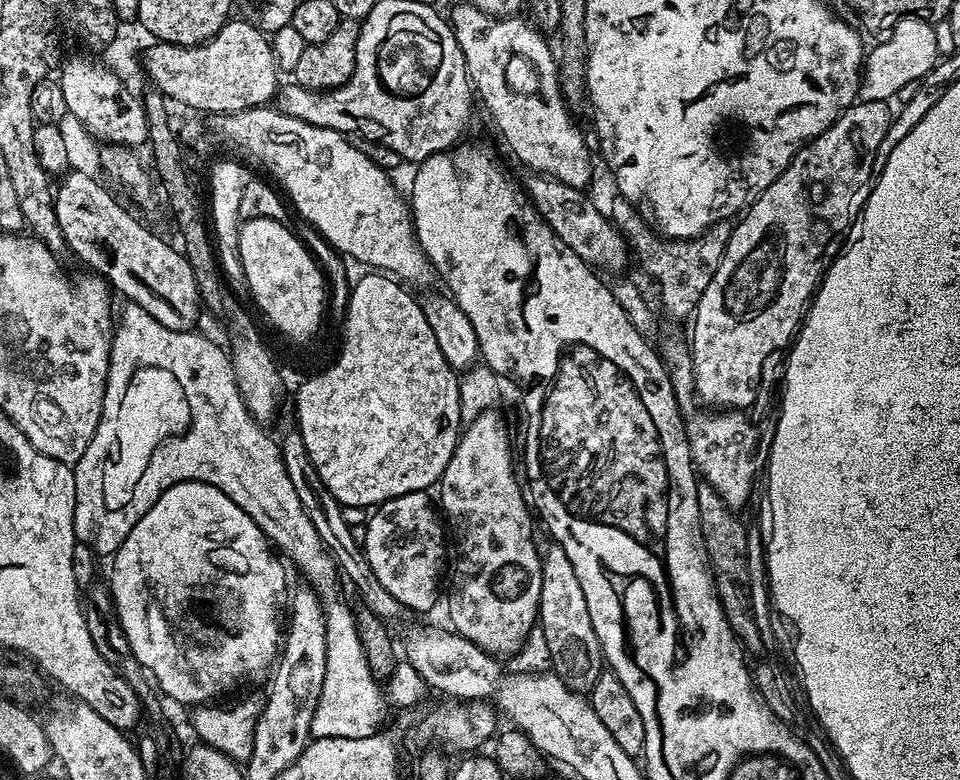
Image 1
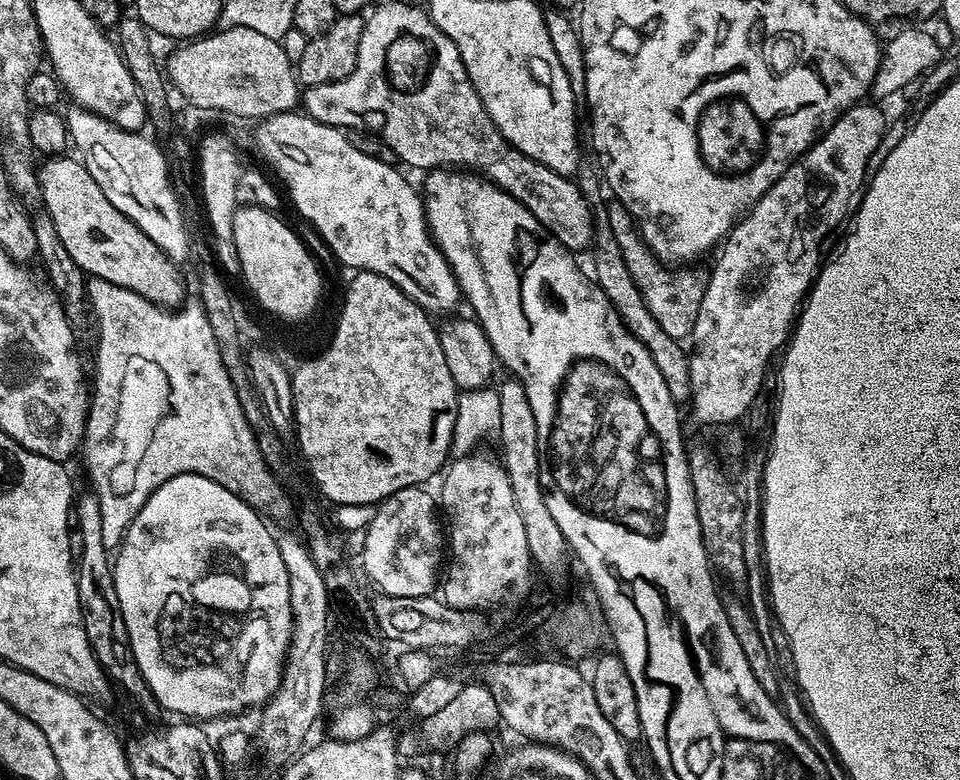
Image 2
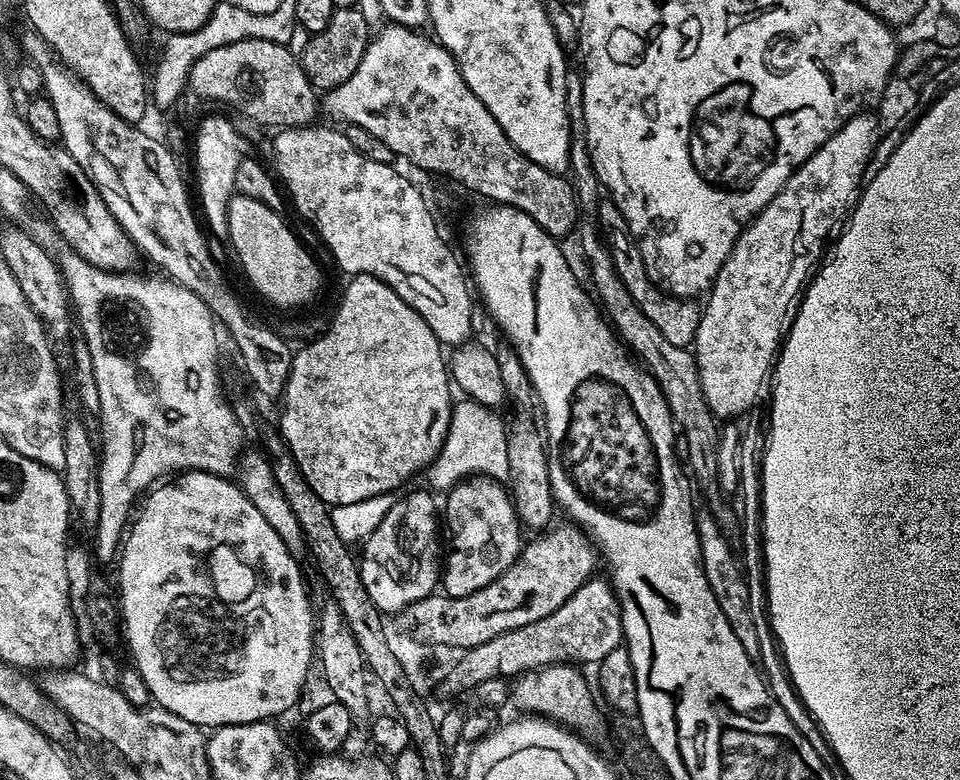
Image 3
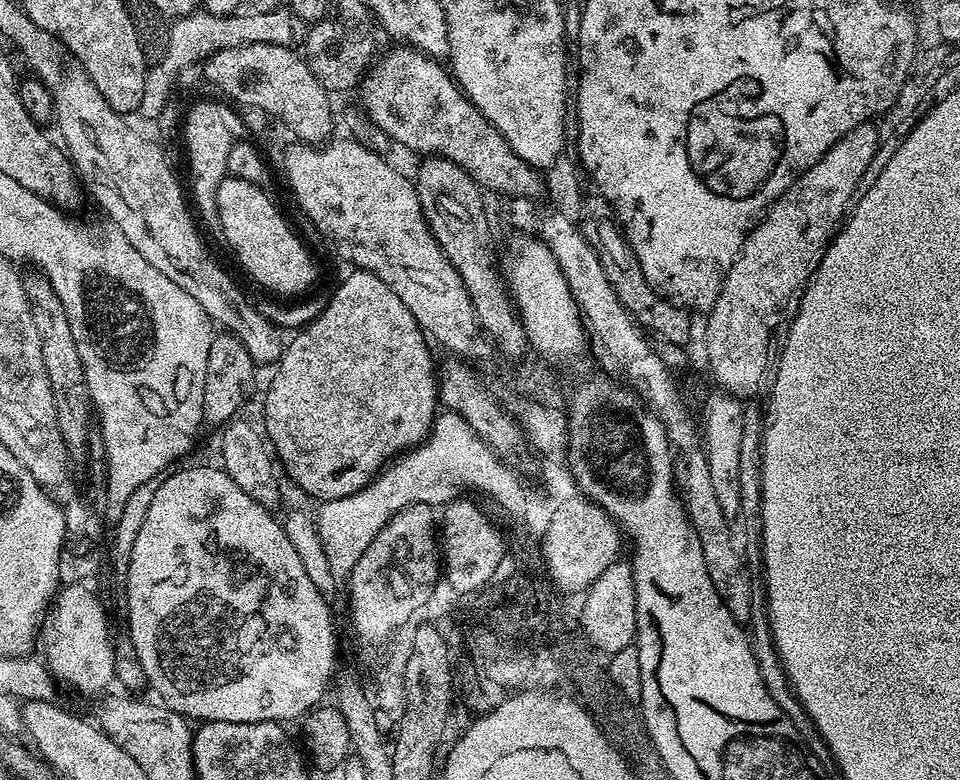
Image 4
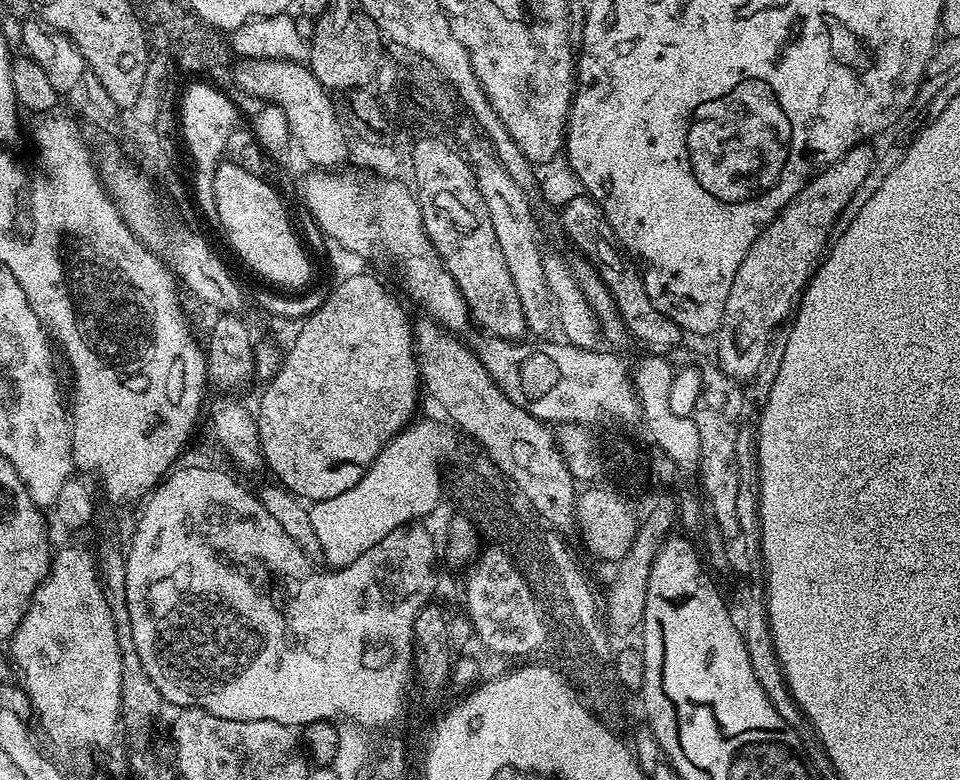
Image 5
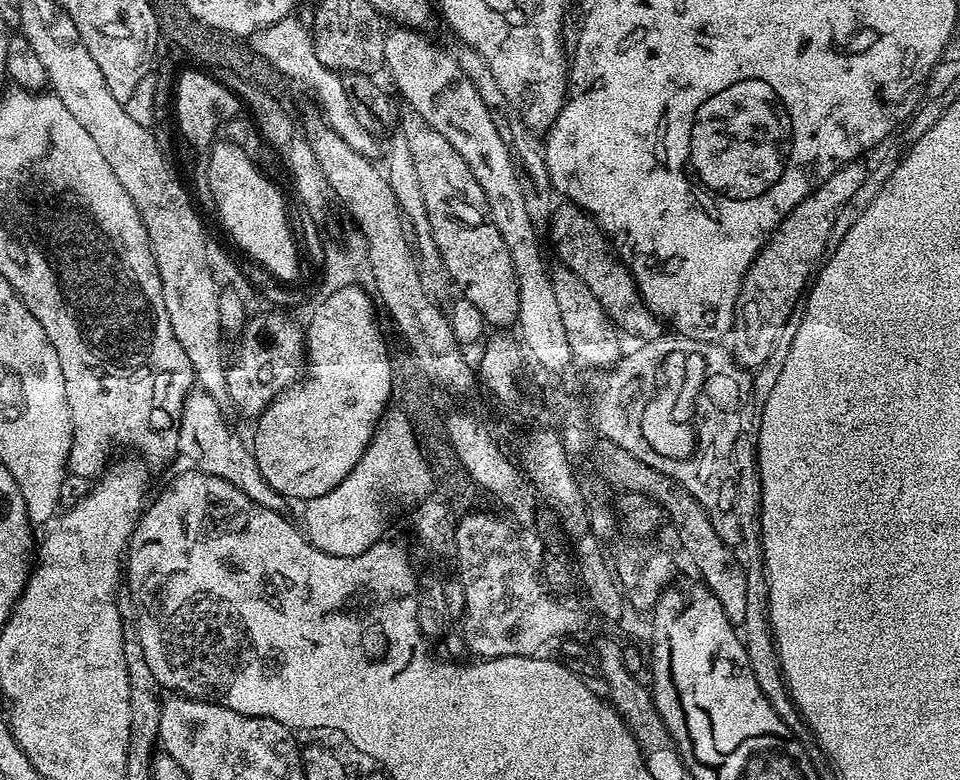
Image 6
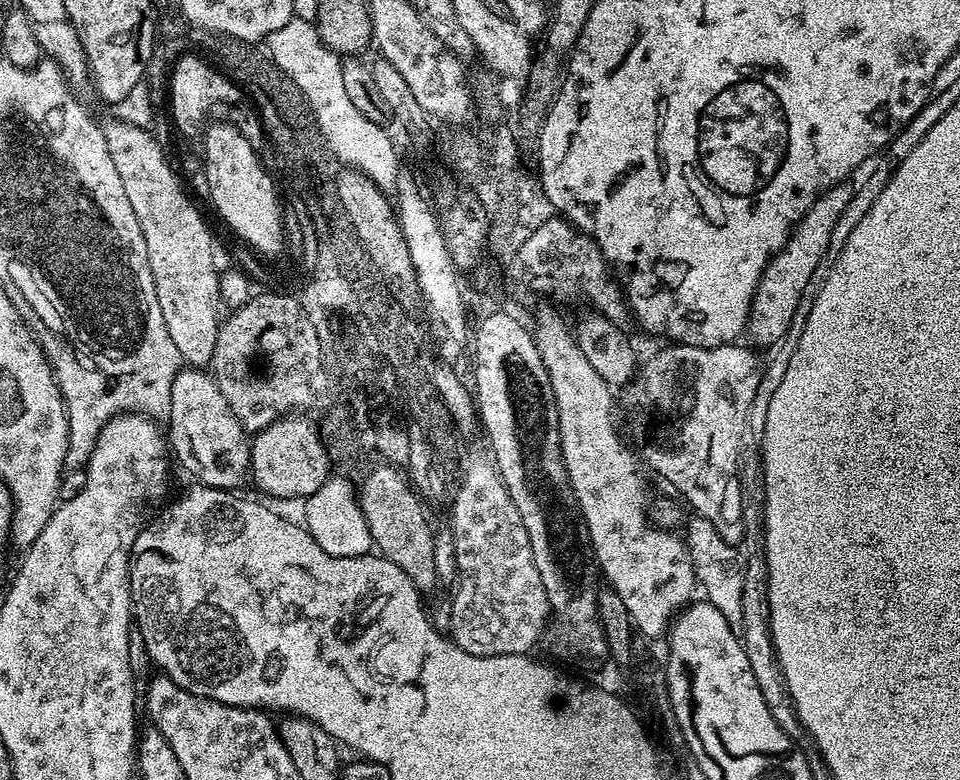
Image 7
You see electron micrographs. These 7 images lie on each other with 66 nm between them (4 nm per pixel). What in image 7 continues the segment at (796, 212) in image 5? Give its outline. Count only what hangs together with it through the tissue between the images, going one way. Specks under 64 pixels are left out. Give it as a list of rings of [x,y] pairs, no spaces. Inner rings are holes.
[[[841,182],[824,193],[810,206],[810,210],[796,223],[788,234],[788,240],[777,256],[773,256],[760,275],[758,286],[754,290],[752,305],[748,311],[746,336],[753,340],[753,345],[761,344],[768,348],[771,344],[782,341],[788,335],[788,327],[794,318],[794,310],[798,310],[798,302],[822,258],[826,254],[826,246],[830,246],[830,234],[834,234],[834,226],[838,226],[838,218],[842,218],[842,210],[851,200],[851,183]]]

